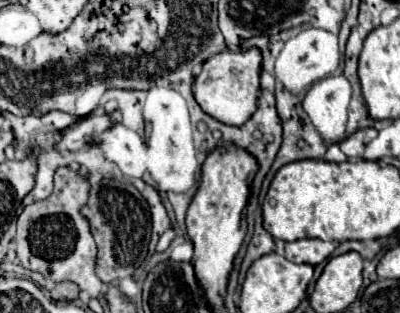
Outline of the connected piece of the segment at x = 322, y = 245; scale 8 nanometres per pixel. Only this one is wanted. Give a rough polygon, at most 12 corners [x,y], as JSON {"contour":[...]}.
{"contour":[[317,238],[285,244],[285,258],[295,264],[319,264],[335,242]]}

